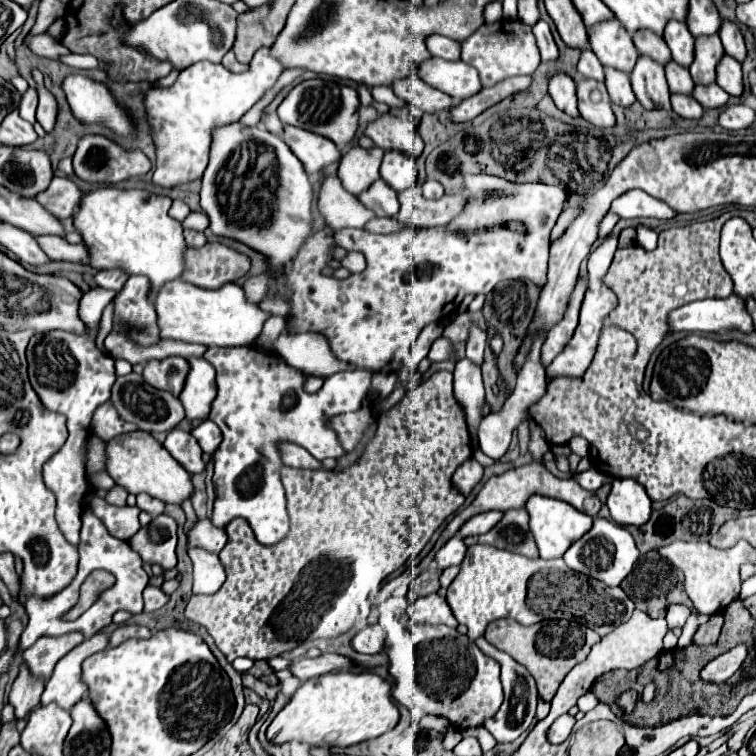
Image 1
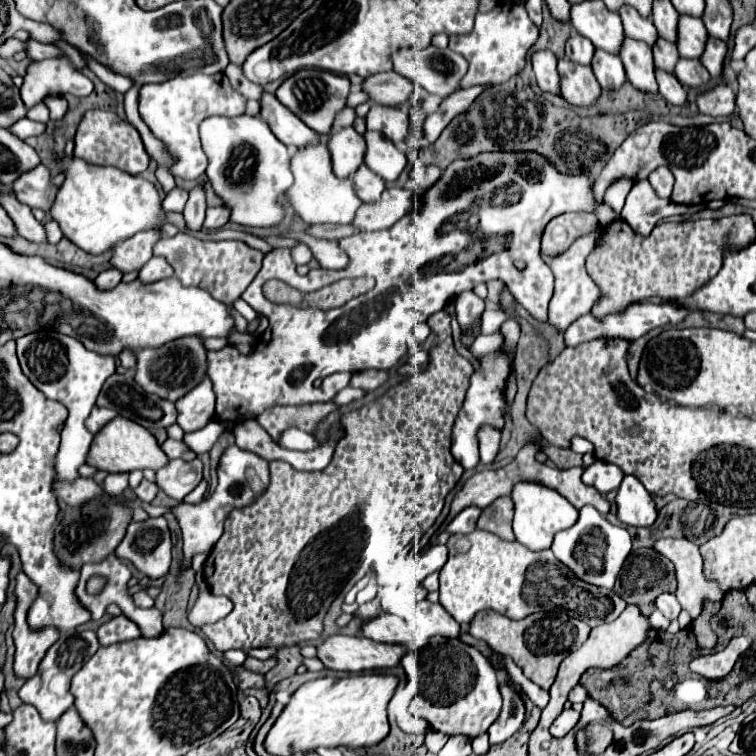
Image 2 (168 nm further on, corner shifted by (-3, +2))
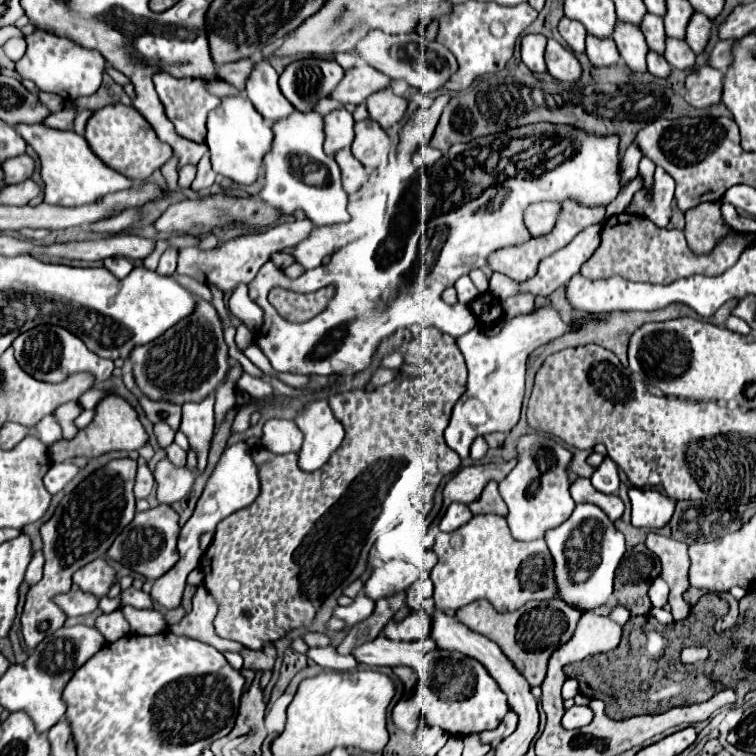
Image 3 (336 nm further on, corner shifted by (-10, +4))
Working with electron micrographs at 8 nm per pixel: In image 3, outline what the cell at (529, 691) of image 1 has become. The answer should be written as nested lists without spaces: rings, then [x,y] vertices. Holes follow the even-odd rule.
[[[510,709],[510,711],[506,713],[506,717],[502,719],[502,723],[500,723],[496,729],[484,731],[480,737],[482,737],[484,743],[498,743],[498,741],[506,739],[508,735],[512,735],[512,733],[516,731],[516,725],[518,725],[518,715]]]

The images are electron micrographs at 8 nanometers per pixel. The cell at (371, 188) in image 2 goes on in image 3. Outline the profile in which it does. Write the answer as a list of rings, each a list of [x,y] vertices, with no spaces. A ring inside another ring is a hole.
[[[350,149],[338,151],[334,159],[342,169],[342,185],[344,185],[346,193],[356,193],[368,183],[368,171],[364,169],[364,165],[360,161],[356,161],[356,157],[352,155]]]

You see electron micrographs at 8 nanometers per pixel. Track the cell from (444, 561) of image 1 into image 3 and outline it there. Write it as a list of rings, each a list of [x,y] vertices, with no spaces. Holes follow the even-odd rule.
[[[384,563],[382,567],[374,569],[374,573],[370,575],[370,579],[364,583],[364,595],[372,597],[374,601],[386,595],[394,595],[398,591],[408,589],[414,581],[418,581],[422,577],[428,577],[428,573],[432,571],[432,567],[416,567],[410,563]]]

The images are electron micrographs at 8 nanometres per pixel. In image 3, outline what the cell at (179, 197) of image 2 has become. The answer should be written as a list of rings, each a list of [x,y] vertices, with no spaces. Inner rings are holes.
[[[186,165],[186,167],[182,167],[182,169],[180,169],[178,187],[180,187],[180,189],[190,189],[194,177],[196,177],[196,167],[194,167],[194,165]]]

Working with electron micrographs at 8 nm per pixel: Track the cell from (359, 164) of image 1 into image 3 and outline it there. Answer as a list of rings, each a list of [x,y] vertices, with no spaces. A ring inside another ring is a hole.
[[[346,109],[332,111],[324,117],[326,123],[326,141],[324,151],[328,157],[334,157],[336,151],[348,149],[354,139],[354,117]]]

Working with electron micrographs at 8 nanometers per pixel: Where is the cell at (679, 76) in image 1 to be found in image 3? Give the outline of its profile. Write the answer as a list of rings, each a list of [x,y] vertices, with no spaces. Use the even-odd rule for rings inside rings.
[[[646,15],[642,25],[640,25],[646,41],[648,41],[648,47],[654,49],[656,53],[664,53],[664,41],[666,41],[666,31],[664,31],[664,21],[656,15]]]

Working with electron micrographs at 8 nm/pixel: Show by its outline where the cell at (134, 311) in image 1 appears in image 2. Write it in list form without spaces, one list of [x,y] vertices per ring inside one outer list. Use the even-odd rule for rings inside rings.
[[[151,257],[139,271],[139,279],[145,283],[153,283],[165,277],[173,277],[173,269],[163,257]]]

